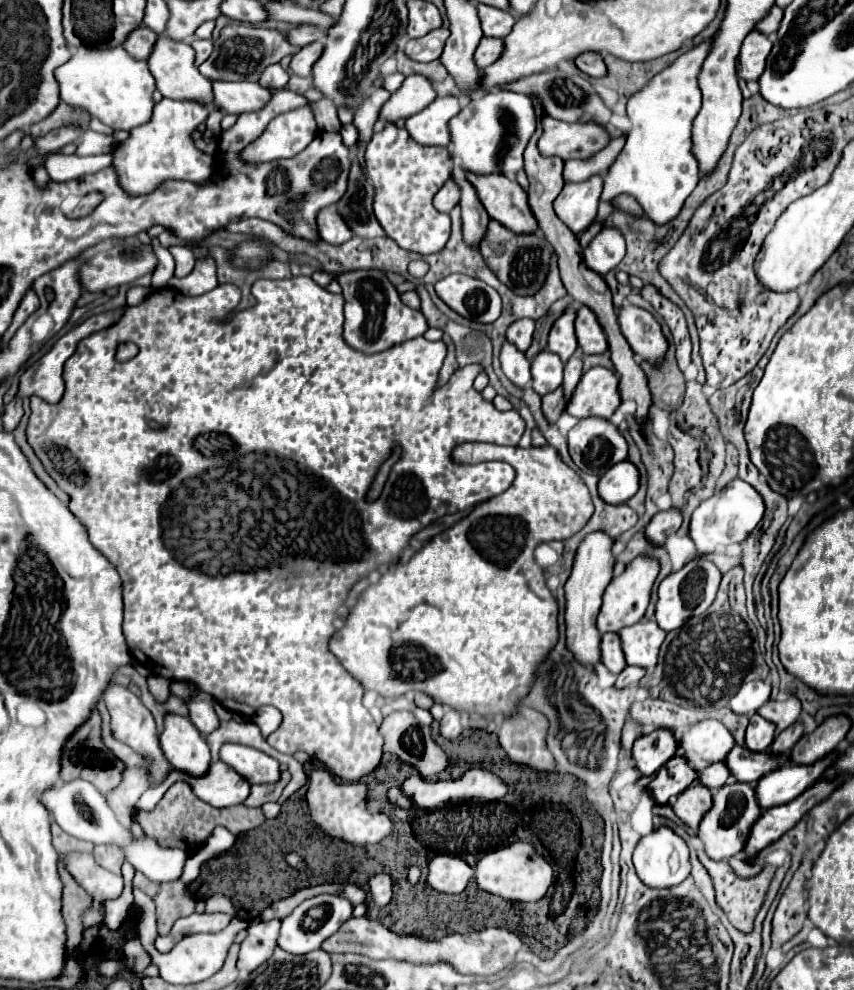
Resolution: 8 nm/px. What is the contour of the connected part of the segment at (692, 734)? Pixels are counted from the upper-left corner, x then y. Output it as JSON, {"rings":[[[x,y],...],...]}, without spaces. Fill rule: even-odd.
{"rings":[[[718,720],[698,722],[680,738],[682,754],[696,772],[724,760],[734,744],[734,736]]]}

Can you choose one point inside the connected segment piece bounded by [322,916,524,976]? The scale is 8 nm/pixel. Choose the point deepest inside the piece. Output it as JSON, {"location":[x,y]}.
{"location":[484,953]}

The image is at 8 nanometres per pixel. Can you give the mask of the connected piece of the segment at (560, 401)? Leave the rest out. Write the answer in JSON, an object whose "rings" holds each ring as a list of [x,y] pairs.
{"rings":[[[558,386],[556,392],[546,394],[546,396],[542,398],[542,408],[544,408],[544,414],[548,414],[548,422],[556,422],[556,420],[560,418],[560,414],[562,414],[564,408],[566,408],[562,386]]]}

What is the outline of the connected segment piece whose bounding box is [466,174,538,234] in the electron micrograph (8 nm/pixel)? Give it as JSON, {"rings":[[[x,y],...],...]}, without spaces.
{"rings":[[[466,174],[470,184],[476,188],[476,194],[486,208],[488,216],[508,230],[516,234],[534,234],[536,218],[532,218],[532,210],[528,206],[526,192],[518,186],[518,182],[508,180],[502,174],[490,176],[474,176]]]}

